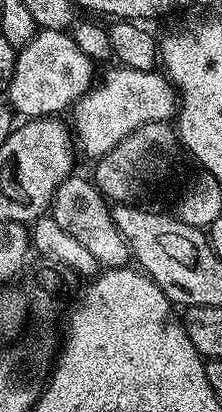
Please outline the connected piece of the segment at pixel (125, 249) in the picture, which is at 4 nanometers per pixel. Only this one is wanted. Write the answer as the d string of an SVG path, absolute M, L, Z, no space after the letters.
M71 176L63 180L63 184L55 192L51 216L63 232L75 236L91 256L95 256L98 264L105 268L124 266L130 261L129 245L123 240L119 228L115 228L115 220L110 203L104 194L97 189L96 185L88 177L77 178Z

